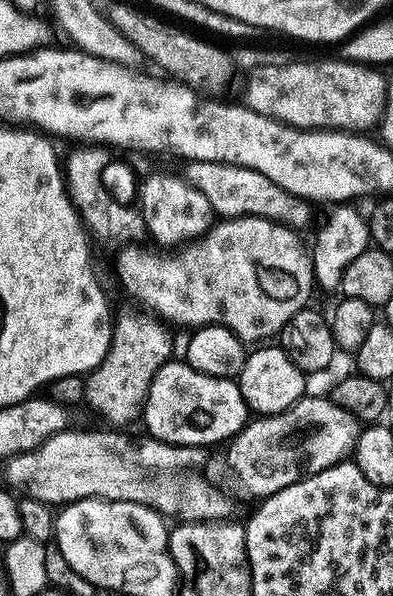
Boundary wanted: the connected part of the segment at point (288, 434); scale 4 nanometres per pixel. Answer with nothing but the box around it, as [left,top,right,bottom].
[226,397,360,499]

